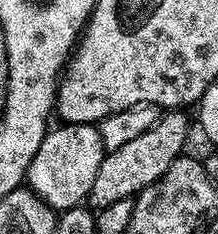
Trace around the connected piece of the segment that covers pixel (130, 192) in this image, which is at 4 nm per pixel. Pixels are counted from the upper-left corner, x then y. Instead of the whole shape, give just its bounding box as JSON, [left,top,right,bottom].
[88,112,189,210]

